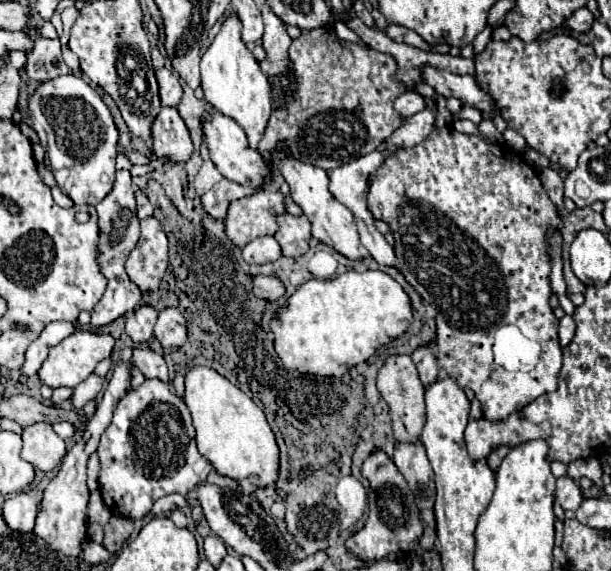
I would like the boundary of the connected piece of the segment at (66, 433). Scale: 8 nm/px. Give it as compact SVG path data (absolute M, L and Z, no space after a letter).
M59 421L59 423L55 423L53 429L55 429L55 433L57 433L61 439L65 439L65 441L71 441L71 439L75 437L75 433L77 433L75 425L73 425L73 423L67 423L67 421Z

